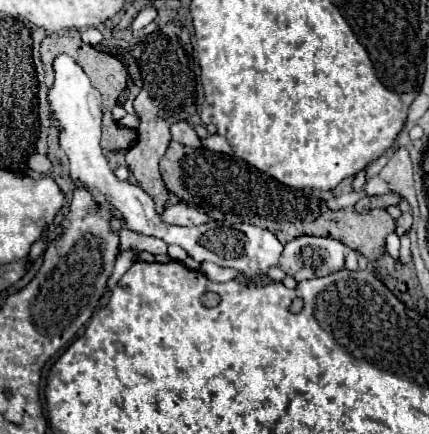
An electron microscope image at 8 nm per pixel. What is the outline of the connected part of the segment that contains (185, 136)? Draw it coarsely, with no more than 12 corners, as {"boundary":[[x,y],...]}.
{"boundary":[[188,122],[170,128],[172,140],[200,148],[200,138]]}

